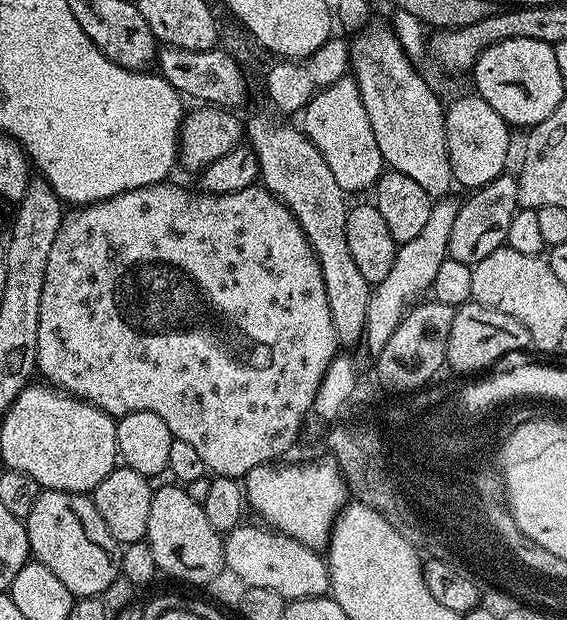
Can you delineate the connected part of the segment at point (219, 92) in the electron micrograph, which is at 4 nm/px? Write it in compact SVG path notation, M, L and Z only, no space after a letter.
M163 45L156 54L156 66L159 75L165 78L179 95L187 99L194 98L196 102L217 107L238 108L246 96L246 82L241 63L224 48L190 51Z

